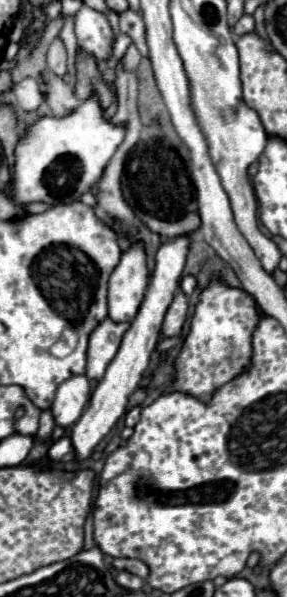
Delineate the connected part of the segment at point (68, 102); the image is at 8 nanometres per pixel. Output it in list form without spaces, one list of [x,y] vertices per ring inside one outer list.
[[[47,71],[47,83],[41,85],[41,91],[47,91],[47,99],[45,103],[51,107],[53,115],[71,115],[71,111],[75,111],[75,107],[79,107],[79,101],[73,95],[73,87],[67,85],[61,77],[55,77]]]

